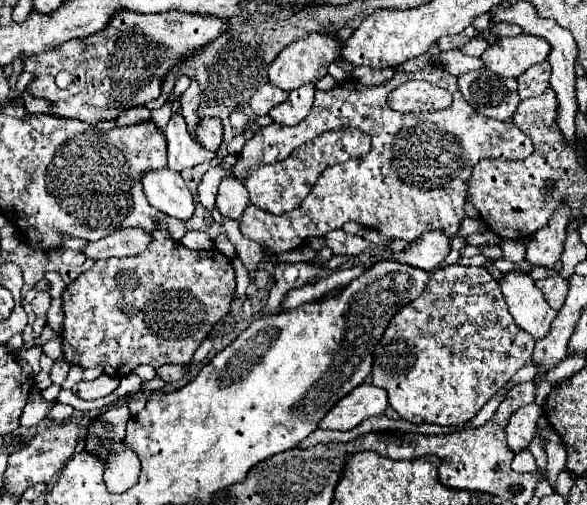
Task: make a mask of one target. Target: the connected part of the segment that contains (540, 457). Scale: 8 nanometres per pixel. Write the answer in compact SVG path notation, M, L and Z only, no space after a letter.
M537 434L533 436L533 442L531 442L529 450L531 450L531 454L533 454L535 460L537 460L537 468L545 468L545 464L547 464L547 458L545 458L545 446L541 446L541 438L537 438Z

